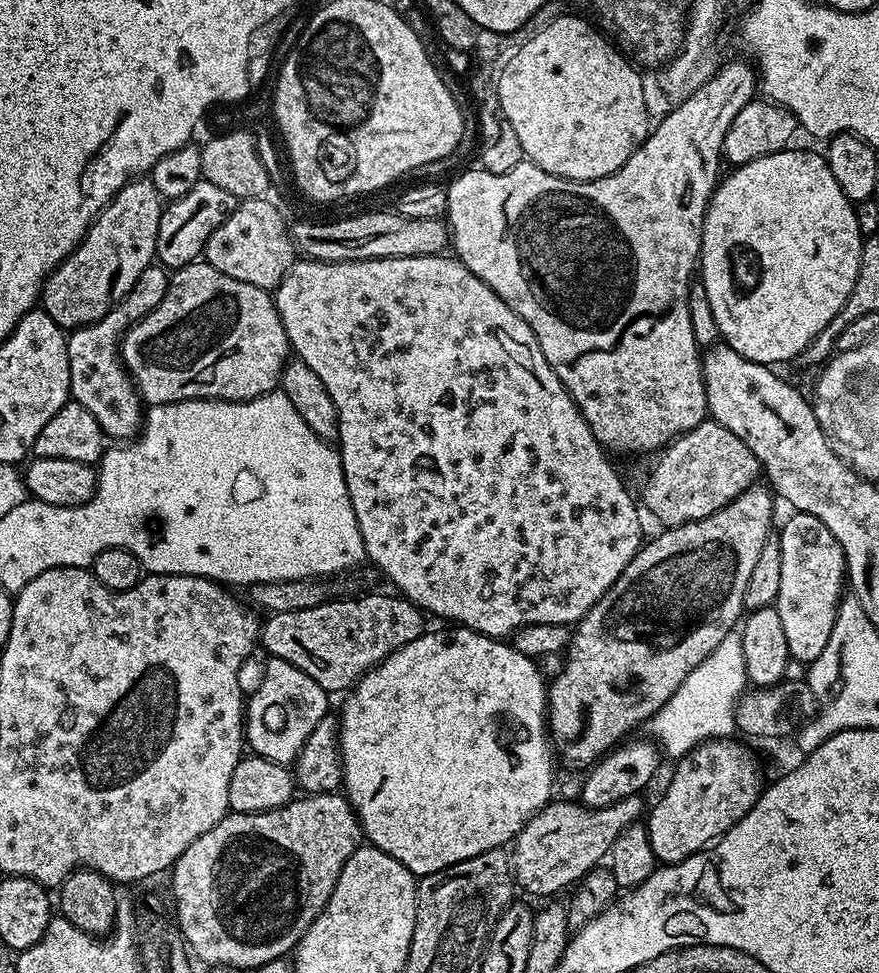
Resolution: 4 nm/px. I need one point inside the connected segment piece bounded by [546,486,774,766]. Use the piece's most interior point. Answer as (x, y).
(683, 592)

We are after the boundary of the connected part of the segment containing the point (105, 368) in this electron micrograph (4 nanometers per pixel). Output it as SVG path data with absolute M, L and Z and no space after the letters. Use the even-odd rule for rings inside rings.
M160 266L142 270L138 282L134 282L132 289L107 314L98 318L98 322L71 329L67 333L71 399L77 404L86 406L86 410L90 410L90 414L94 414L94 419L104 431L105 437L112 439L113 436L113 441L116 442L127 442L133 439L139 433L146 415L146 408L141 401L140 393L136 391L136 386L133 384L131 376L128 375L128 369L120 359L120 341L124 339L124 333L128 329L133 328L146 313L152 312L154 306L158 306L158 302L162 302L162 298L166 294L168 278L169 273Z

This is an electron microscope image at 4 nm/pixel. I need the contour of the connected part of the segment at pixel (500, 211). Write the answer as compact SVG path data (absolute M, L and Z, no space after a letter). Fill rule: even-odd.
M747 59L732 60L729 64L724 64L715 69L713 75L702 86L698 86L698 90L691 92L685 100L679 101L675 105L673 112L668 112L660 120L660 125L653 127L644 143L637 146L634 154L630 154L630 158L626 158L626 162L618 170L614 170L614 174L606 174L597 180L567 180L561 176L551 176L546 170L542 170L537 164L531 162L521 162L518 166L514 166L514 170L510 170L506 174L494 174L486 172L483 168L473 167L473 172L464 172L457 178L453 184L447 185L448 189L448 211L446 213L446 223L450 229L450 244L454 249L454 255L457 260L462 261L469 270L474 274L478 274L478 278L482 278L482 282L486 282L486 286L490 286L490 290L494 290L494 294L498 294L498 298L502 298L502 302L506 302L506 306L510 306L510 310L514 310L514 314L518 314L528 323L530 330L534 334L534 338L538 342L538 346L542 350L542 354L546 358L546 362L554 370L554 374L558 374L558 378L562 382L562 386L570 394L570 398L578 406L578 410L586 418L586 422L590 426L590 430L594 434L594 438L609 453L615 452L652 452L659 453L661 448L668 447L676 437L681 436L683 432L694 430L694 426L698 426L708 416L708 403L706 402L706 386L704 385L704 366L702 363L702 352L694 338L694 330L690 326L690 306L688 305L688 288L694 283L694 273L698 268L700 258L700 243L702 242L702 226L706 218L706 210L708 203L712 201L712 193L715 192L718 183L718 177L721 175L720 164L722 165L722 153L724 150L724 139L726 138L726 130L730 130L730 122L734 122L738 110L742 110L742 106L746 106L758 92L758 72L755 67Z

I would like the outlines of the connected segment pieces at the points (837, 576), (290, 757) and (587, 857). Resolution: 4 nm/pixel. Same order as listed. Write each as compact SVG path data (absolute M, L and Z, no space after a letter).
M793 511L791 515L778 535L782 567L781 585L774 607L785 631L789 657L809 664L822 654L823 647L830 640L830 630L841 603L842 586L846 584L847 568L838 538L834 538L834 534L814 518L814 514Z
M275 658L267 662L260 685L246 700L246 744L255 755L288 766L300 755L306 738L310 738L329 715L330 696L318 682L314 682L314 678L310 678L310 674L298 670L298 666L290 666L290 662Z
M639 795L622 798L622 802L605 808L585 808L579 802L557 799L539 808L522 826L510 848L515 883L532 896L552 896L563 888L571 889L607 857L614 838L645 815L646 806L640 799Z

